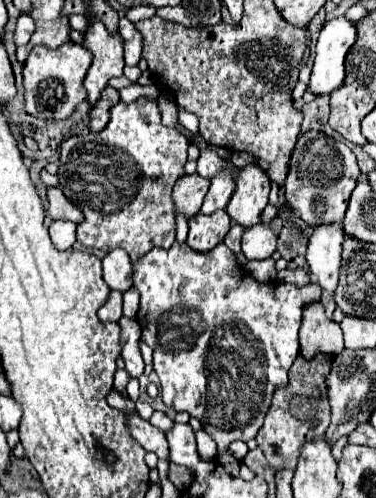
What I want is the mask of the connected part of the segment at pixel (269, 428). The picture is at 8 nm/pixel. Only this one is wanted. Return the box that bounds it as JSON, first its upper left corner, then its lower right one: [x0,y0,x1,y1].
[255,355,331,471]

